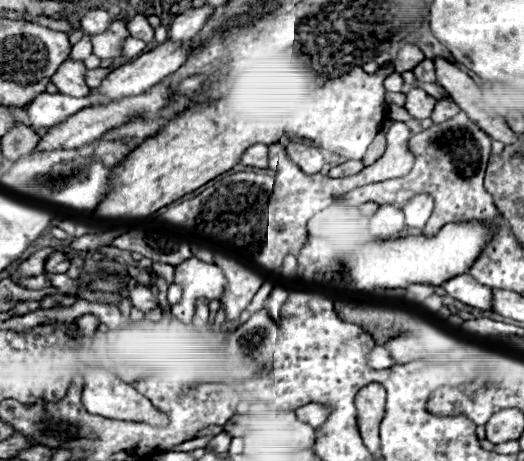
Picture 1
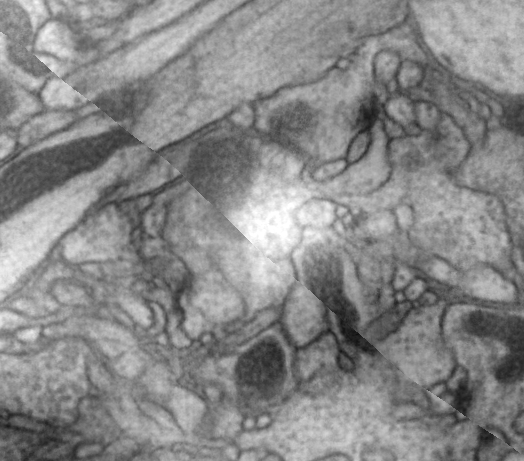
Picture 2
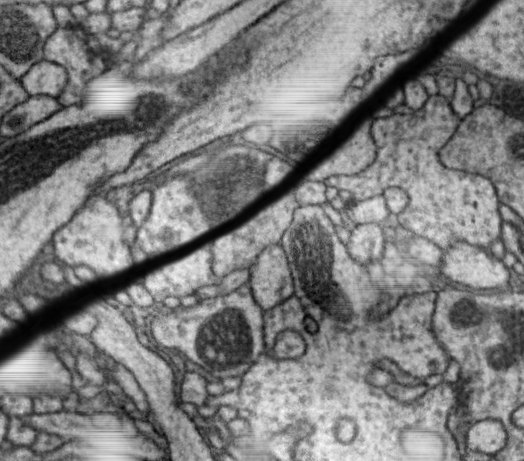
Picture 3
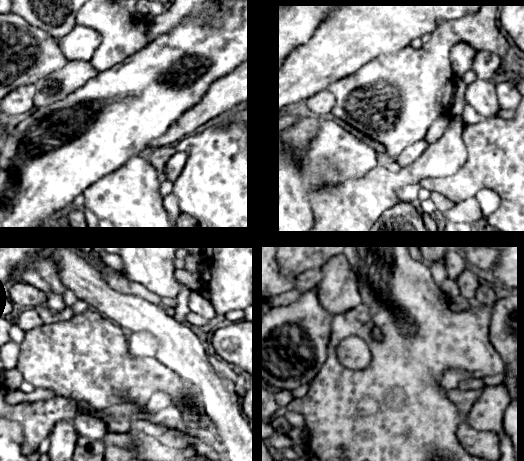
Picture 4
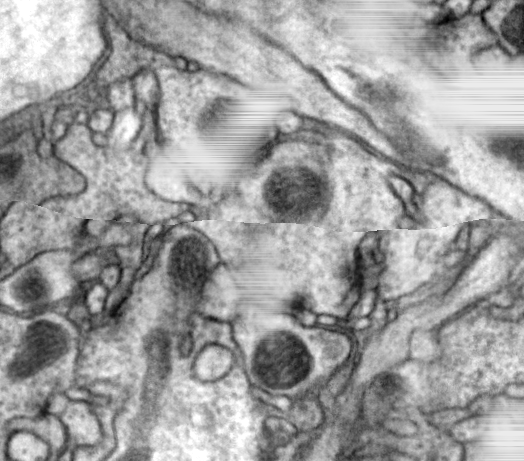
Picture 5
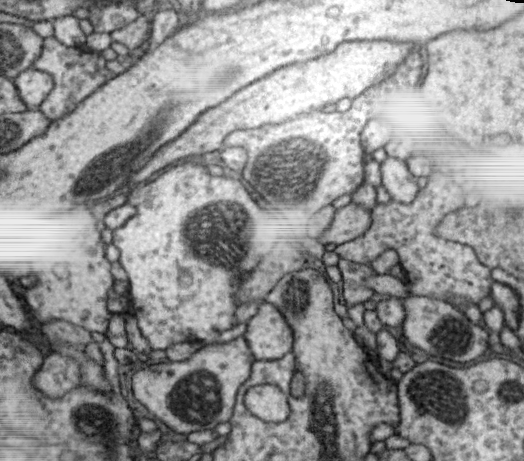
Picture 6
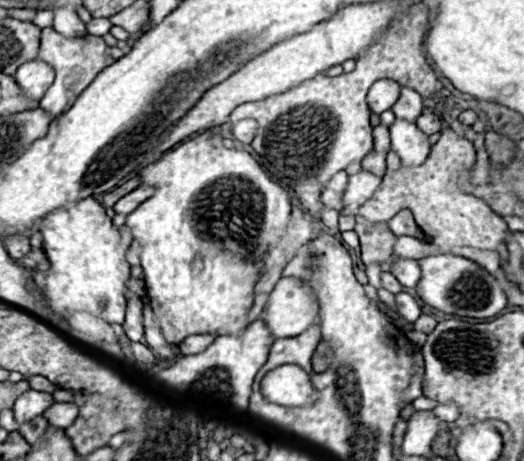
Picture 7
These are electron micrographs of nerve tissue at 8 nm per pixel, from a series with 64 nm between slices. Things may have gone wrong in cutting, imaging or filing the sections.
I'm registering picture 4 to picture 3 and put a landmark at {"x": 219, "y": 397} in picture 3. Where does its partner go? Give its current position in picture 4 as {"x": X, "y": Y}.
{"x": 283, "y": 406}

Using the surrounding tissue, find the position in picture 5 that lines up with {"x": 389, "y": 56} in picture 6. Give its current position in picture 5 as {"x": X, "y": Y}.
{"x": 135, "y": 13}

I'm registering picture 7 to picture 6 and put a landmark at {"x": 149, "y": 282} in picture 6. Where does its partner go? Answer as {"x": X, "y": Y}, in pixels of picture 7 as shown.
{"x": 162, "y": 269}

